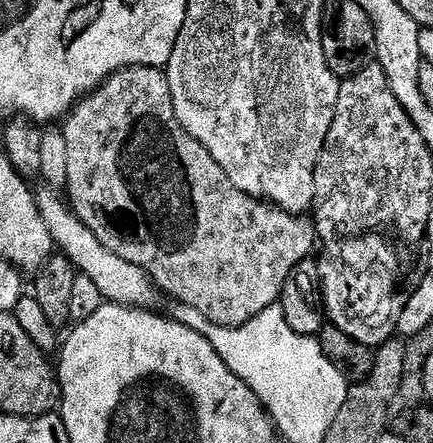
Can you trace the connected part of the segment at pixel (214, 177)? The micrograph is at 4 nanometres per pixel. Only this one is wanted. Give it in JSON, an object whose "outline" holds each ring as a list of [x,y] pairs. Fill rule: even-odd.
{"outline":[[[123,68],[121,72],[114,73],[70,109],[61,131],[68,142],[68,182],[64,188],[65,191],[70,191],[68,203],[74,209],[74,213],[82,219],[84,226],[88,226],[88,230],[92,230],[92,234],[96,234],[98,241],[108,250],[112,250],[112,254],[120,254],[124,262],[130,262],[132,266],[138,266],[140,270],[147,272],[155,285],[165,295],[167,292],[174,302],[187,304],[190,308],[200,310],[200,314],[204,314],[204,318],[208,318],[214,324],[225,328],[239,328],[264,310],[275,307],[281,301],[282,291],[288,278],[314,248],[316,229],[313,219],[286,212],[283,208],[241,192],[239,188],[234,187],[226,171],[210,157],[208,150],[204,150],[200,142],[193,140],[184,131],[174,113],[172,86],[163,69]]]}

